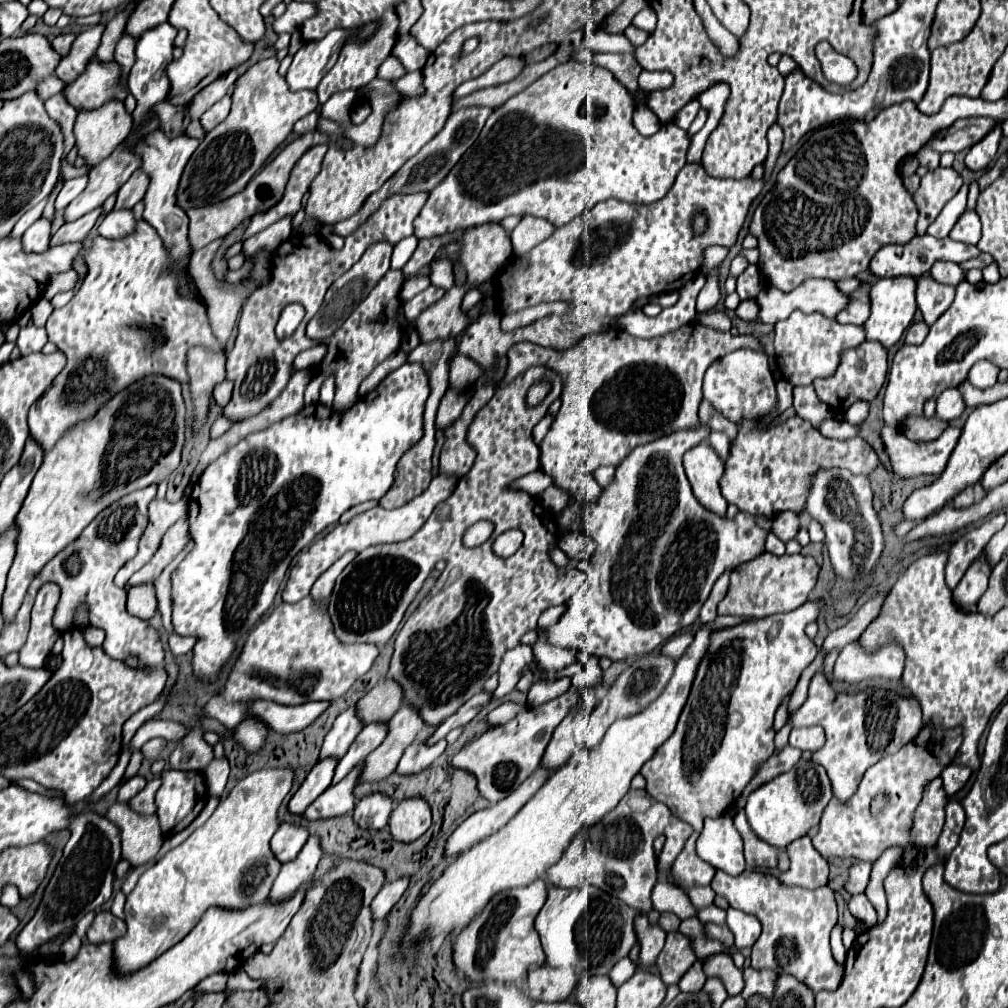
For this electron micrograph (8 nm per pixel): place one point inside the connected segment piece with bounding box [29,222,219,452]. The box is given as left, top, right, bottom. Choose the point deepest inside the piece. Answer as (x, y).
(128, 320)

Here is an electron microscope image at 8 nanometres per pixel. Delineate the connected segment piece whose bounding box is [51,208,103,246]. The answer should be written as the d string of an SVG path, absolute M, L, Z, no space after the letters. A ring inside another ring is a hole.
M97 208L97 210L81 216L79 220L73 220L73 222L63 224L63 226L57 230L57 234L51 238L51 244L57 246L57 244L65 244L65 242L83 240L83 238L91 232L91 228L95 226L95 222L97 222L97 218L101 216L101 212L103 212L103 208Z

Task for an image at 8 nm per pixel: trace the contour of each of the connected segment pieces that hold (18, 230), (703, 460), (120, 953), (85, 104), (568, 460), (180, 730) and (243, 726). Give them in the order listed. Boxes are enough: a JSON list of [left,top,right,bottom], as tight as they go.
[[11,200,47,236],[683,440,727,516],[115,766,295,974],[63,56,127,112],[503,322,761,502],[133,718,189,750],[235,720,269,752]]

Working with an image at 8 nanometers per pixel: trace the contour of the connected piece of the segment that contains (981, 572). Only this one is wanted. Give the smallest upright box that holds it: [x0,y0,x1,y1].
[953,556,991,607]

